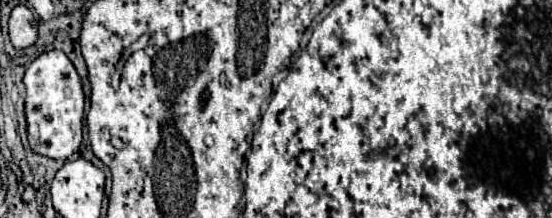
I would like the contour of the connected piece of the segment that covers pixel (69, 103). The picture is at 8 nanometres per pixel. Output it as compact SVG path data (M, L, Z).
M62 51L42 53L24 73L24 115L28 123L28 143L38 155L66 161L82 143L84 93L72 61Z

